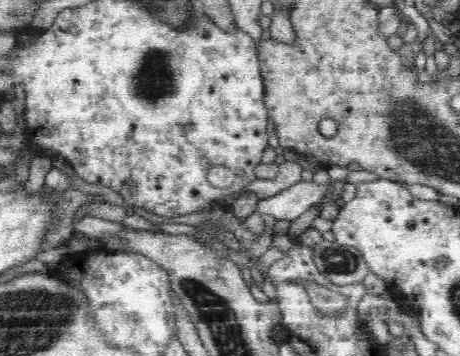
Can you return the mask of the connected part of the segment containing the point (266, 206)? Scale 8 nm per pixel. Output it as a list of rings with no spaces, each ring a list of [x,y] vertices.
[[[301,182],[288,190],[259,202],[257,212],[271,214],[275,220],[297,220],[303,216],[313,204],[319,204],[335,191],[336,182],[317,184],[317,182]]]

